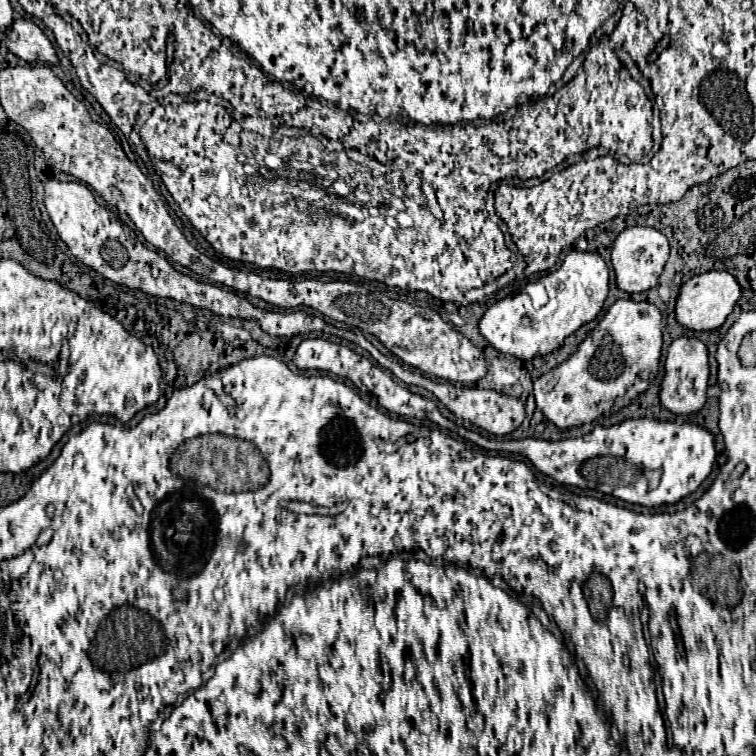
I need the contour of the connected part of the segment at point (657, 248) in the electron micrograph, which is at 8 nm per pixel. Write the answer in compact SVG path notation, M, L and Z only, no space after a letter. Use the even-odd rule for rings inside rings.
M640 225L626 227L616 237L612 247L612 265L614 265L618 287L626 293L642 293L656 287L658 277L668 261L668 255L670 255L670 245L660 231L652 227L640 227Z

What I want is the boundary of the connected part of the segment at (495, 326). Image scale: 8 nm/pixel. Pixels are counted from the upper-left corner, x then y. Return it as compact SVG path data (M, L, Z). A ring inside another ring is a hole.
M570 251L564 259L564 263L558 267L558 271L552 271L552 273L544 274L541 281L546 288L548 295L550 295L550 301L546 303L546 307L538 309L538 311L532 307L531 298L526 293L520 293L520 295L514 295L514 297L506 297L498 303L494 303L486 313L484 317L480 319L480 333L486 337L486 341L496 347L498 351L502 353L508 353L508 355L514 355L518 359L532 359L532 357L538 357L538 355L546 355L546 353L552 353L556 349L562 347L564 339L568 335L572 335L578 327L594 321L598 317L598 313L602 311L604 307L604 301L608 297L608 267L604 263L604 259L600 255L594 255L594 253L584 253L584 251Z

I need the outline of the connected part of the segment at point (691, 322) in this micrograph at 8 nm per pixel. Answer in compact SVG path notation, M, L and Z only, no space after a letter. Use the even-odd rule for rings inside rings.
M708 271L704 275L696 275L682 285L682 291L676 301L676 319L680 325L684 325L692 331L718 329L726 321L726 317L732 313L732 309L740 297L742 297L742 287L732 273Z

